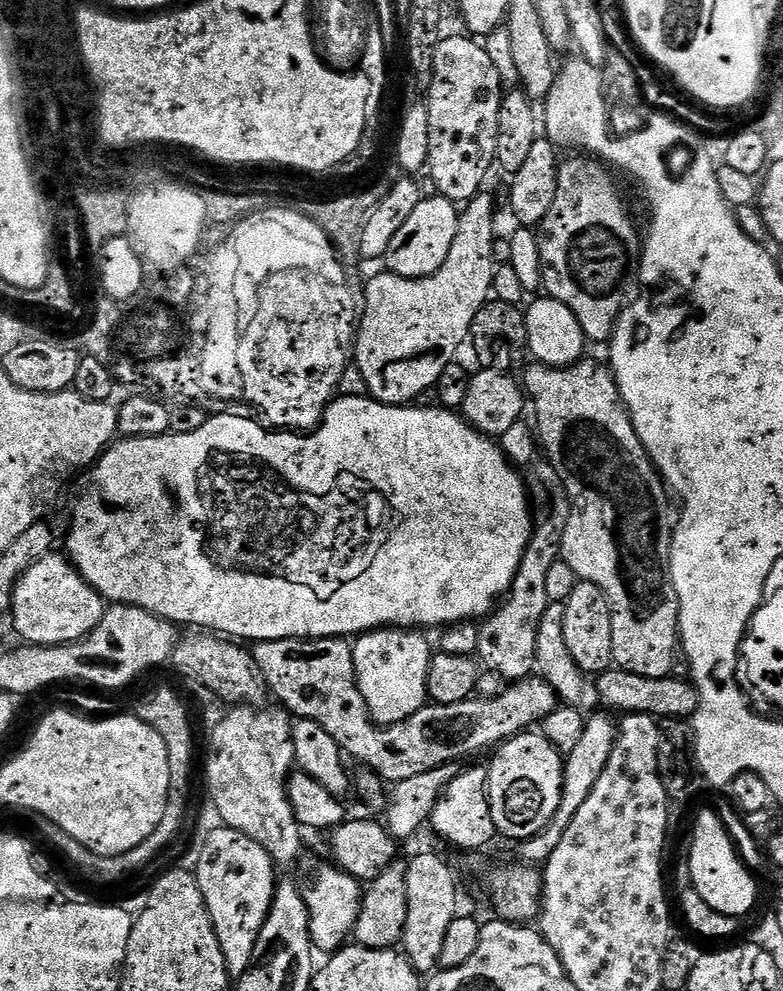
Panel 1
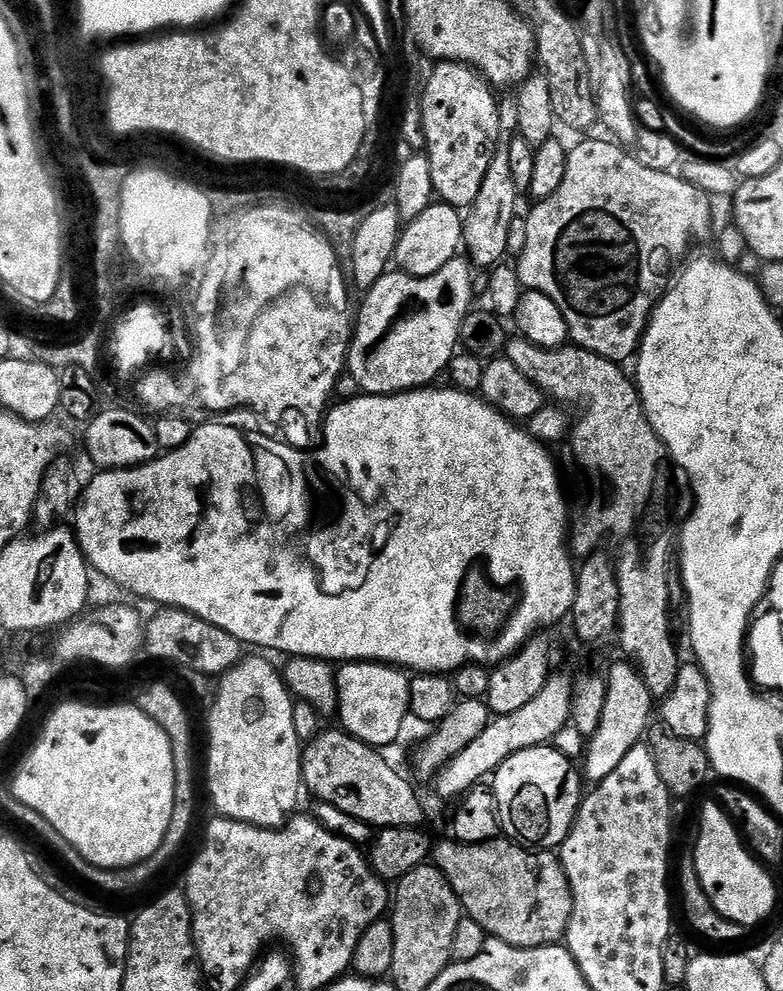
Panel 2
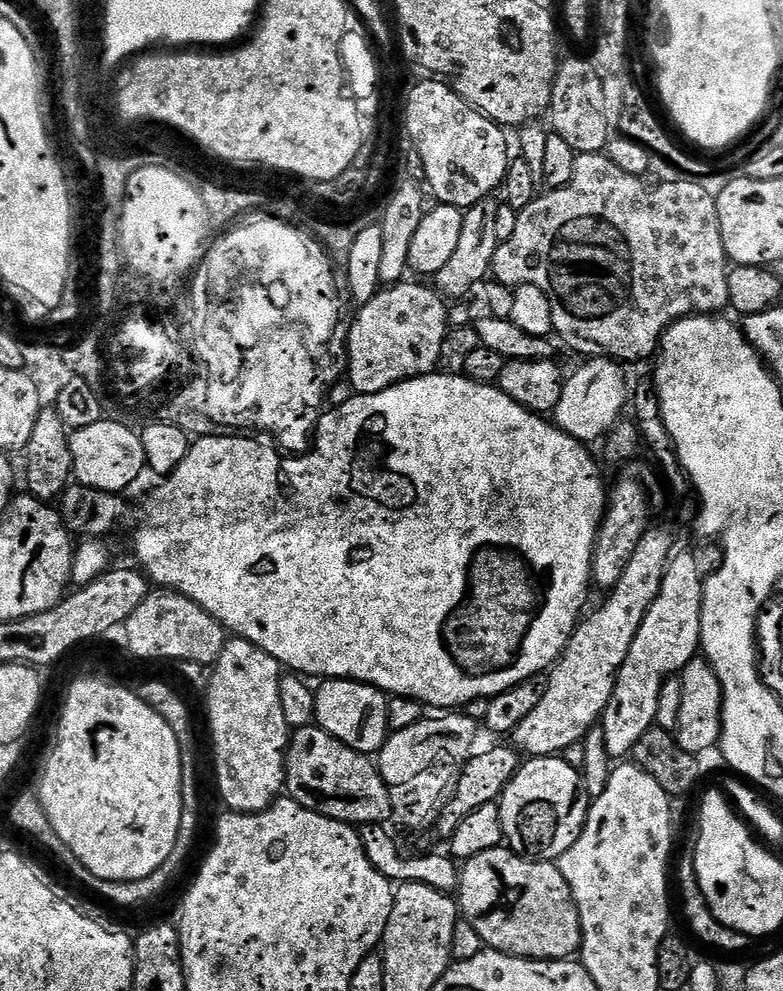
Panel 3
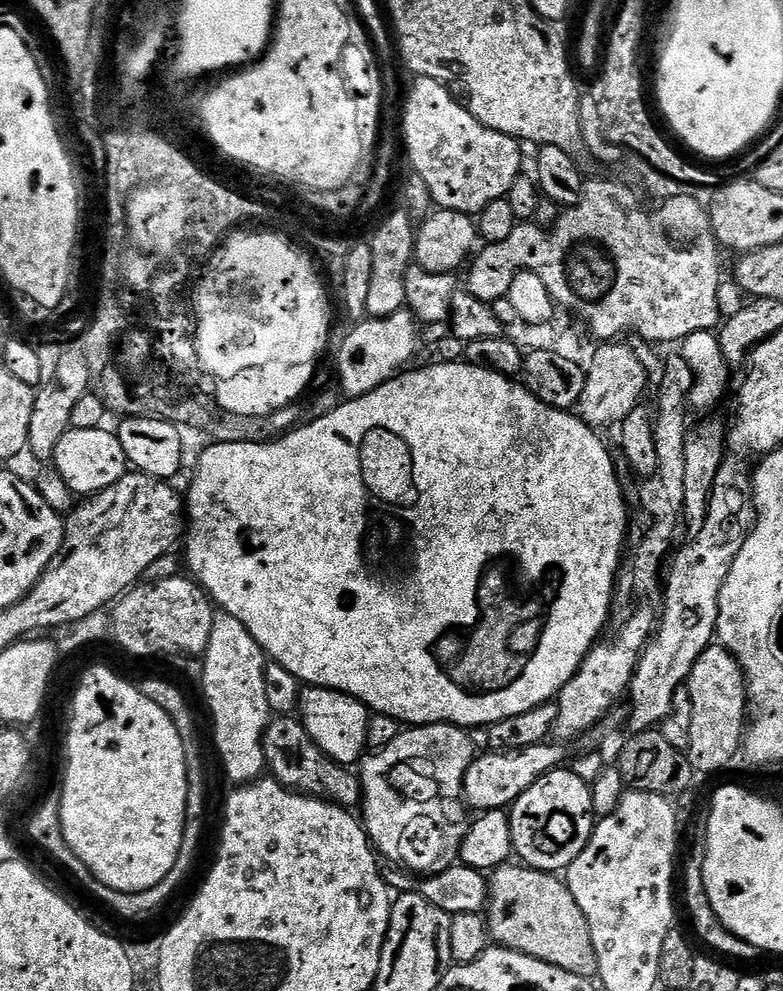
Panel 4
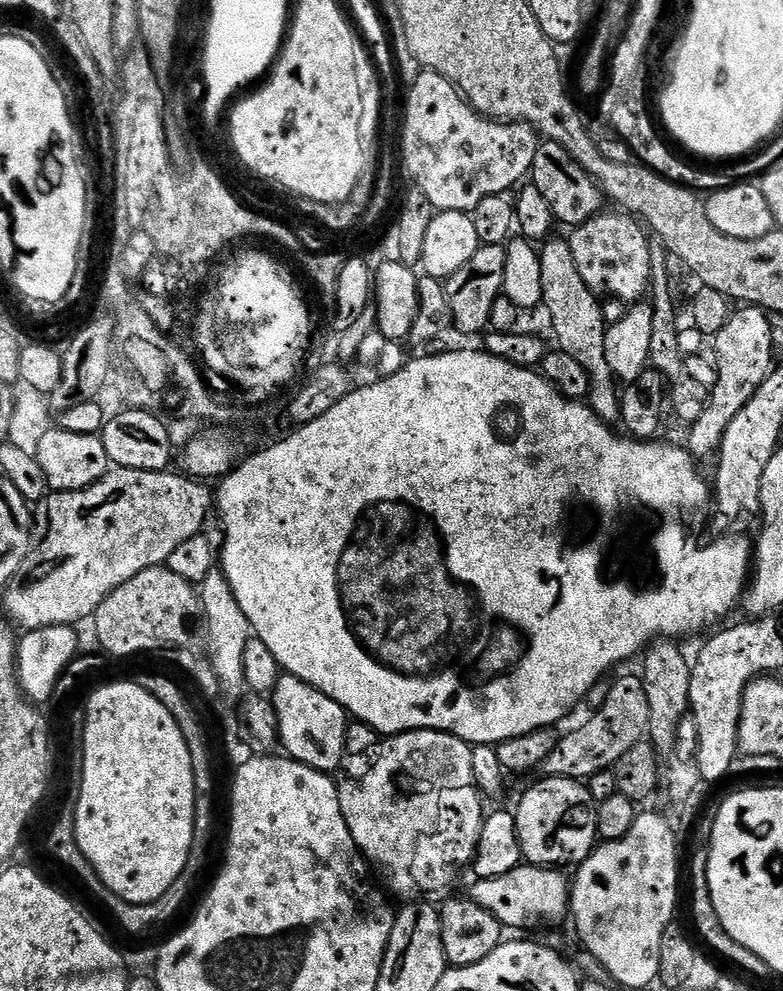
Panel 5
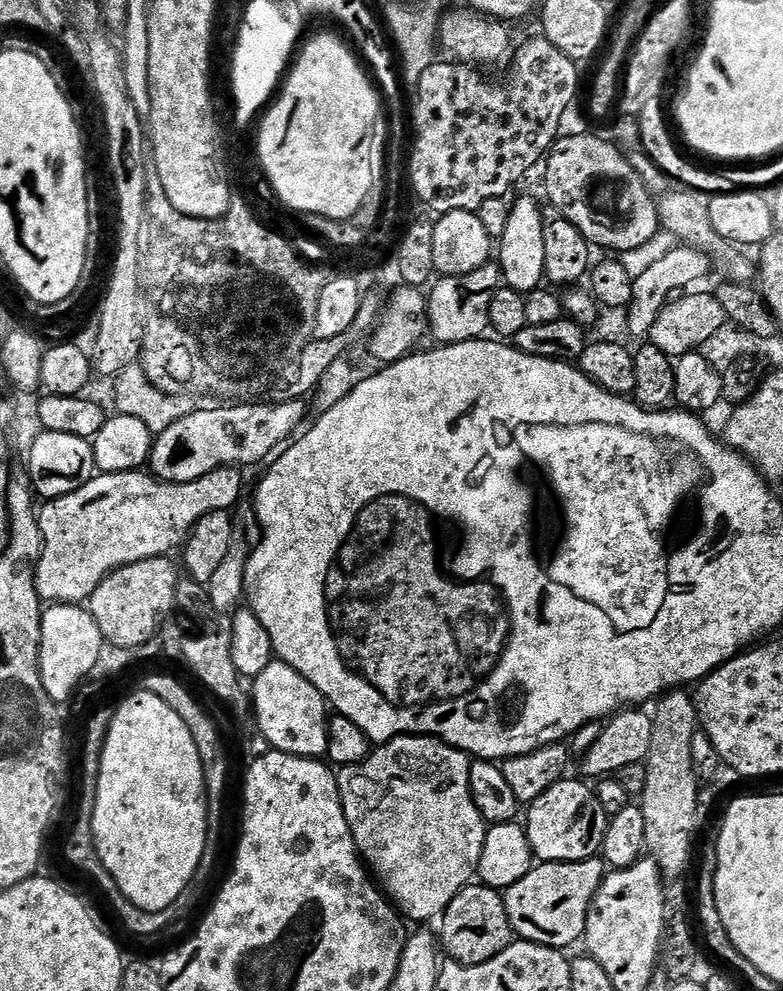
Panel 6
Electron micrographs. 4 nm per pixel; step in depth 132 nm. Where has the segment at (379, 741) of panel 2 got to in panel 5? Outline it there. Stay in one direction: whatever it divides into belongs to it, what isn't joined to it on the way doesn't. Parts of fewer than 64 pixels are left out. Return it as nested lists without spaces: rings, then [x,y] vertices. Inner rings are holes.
[[[287,674],[281,675],[280,680],[276,684],[276,689],[270,694],[270,699],[274,710],[278,714],[280,744],[282,745],[283,751],[287,753],[291,759],[302,762],[314,770],[327,772],[329,774],[335,773],[335,768],[339,769],[344,763],[346,730],[350,723],[350,717],[348,713],[344,711],[344,708],[338,706],[338,702],[334,702],[334,698],[322,694],[322,690],[318,690],[314,686],[302,682],[297,676]]]

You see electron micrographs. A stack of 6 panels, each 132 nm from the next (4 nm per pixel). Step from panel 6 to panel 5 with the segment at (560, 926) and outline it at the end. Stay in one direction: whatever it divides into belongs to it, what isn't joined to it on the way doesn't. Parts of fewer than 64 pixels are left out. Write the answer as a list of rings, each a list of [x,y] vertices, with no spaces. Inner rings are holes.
[[[521,866],[510,874],[502,874],[498,878],[477,879],[470,892],[470,899],[478,906],[490,910],[490,914],[494,914],[494,918],[498,918],[502,926],[508,927],[509,924],[512,928],[536,928],[539,924],[560,924],[564,919],[566,921],[569,919],[572,903],[569,877],[564,877],[560,872],[563,871],[552,866]]]

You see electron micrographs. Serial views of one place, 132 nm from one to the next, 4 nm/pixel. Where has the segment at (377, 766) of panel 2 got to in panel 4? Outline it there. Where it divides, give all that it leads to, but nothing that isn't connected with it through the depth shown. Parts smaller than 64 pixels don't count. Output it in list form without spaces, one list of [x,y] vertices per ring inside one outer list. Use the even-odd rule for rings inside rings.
[[[295,715],[269,719],[268,729],[264,732],[264,762],[276,781],[294,792],[314,796],[317,800],[326,800],[349,810],[361,803],[359,775],[351,767],[334,762],[322,754]]]

